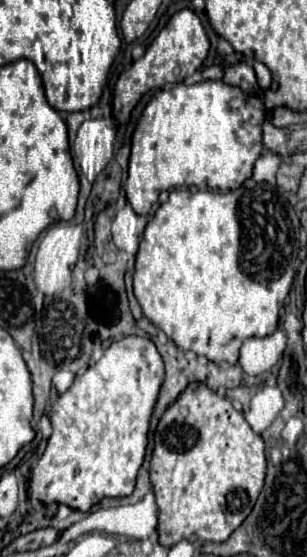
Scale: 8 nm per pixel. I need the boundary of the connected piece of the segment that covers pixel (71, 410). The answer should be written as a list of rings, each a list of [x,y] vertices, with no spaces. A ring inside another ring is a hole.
[[[127,335],[105,351],[105,355],[91,365],[83,375],[75,379],[75,383],[61,393],[57,403],[51,409],[51,425],[53,433],[47,441],[45,453],[37,461],[31,471],[29,481],[29,497],[39,499],[41,503],[65,503],[71,509],[89,511],[105,497],[127,497],[133,493],[137,473],[145,459],[149,421],[159,397],[159,389],[165,377],[163,359],[149,337]]]

